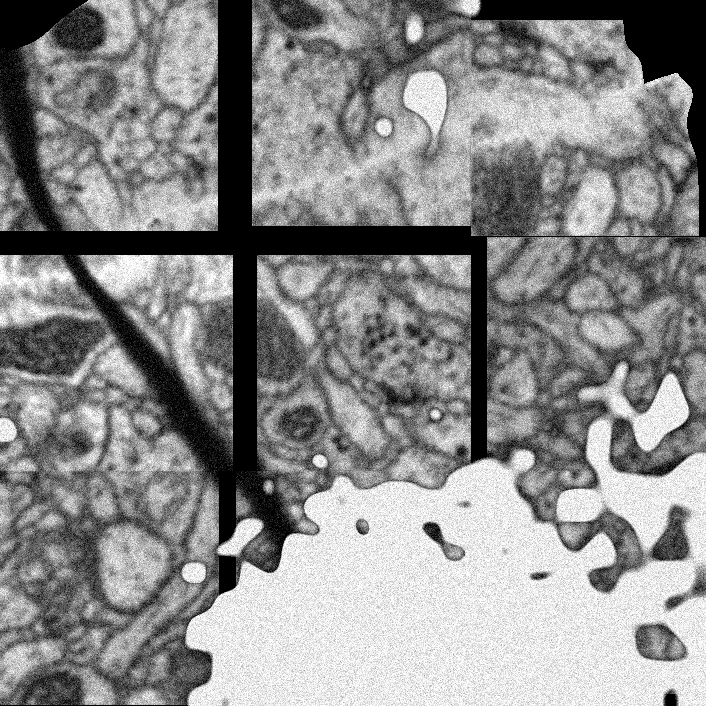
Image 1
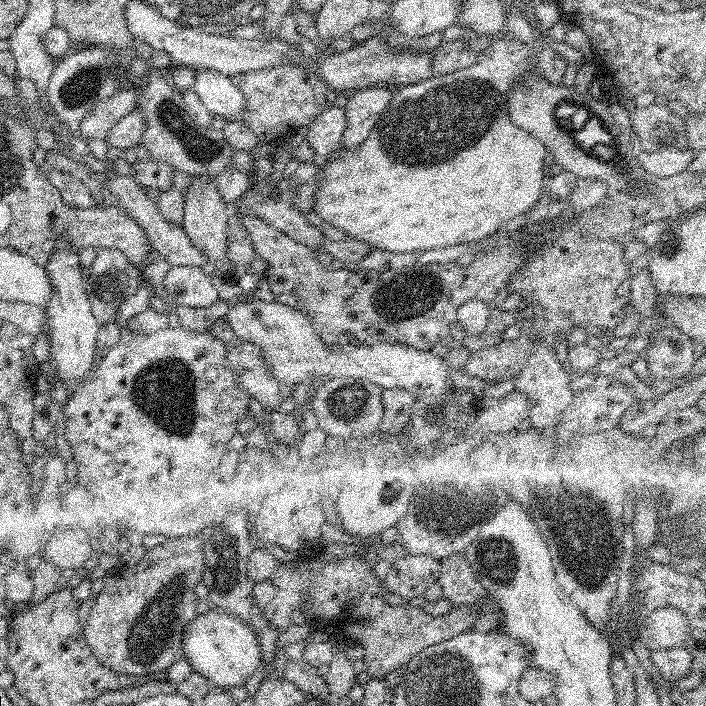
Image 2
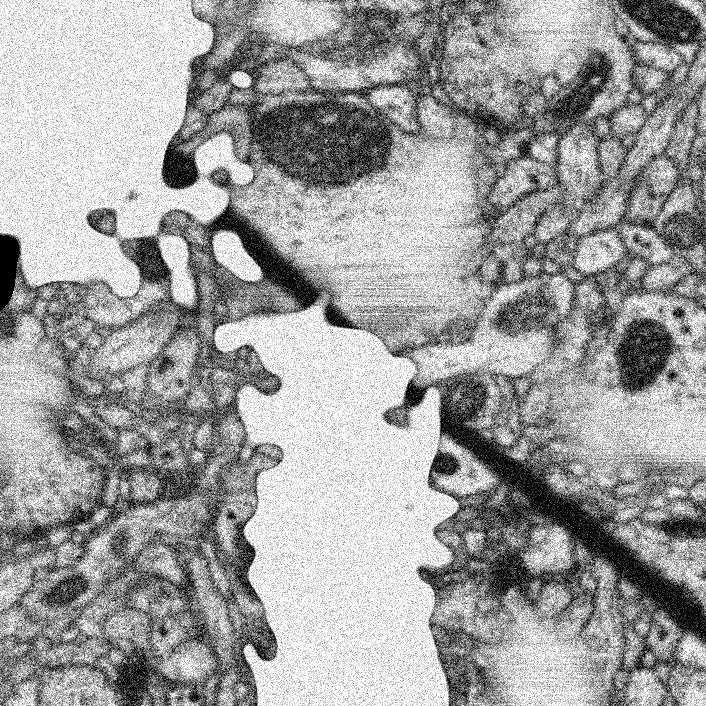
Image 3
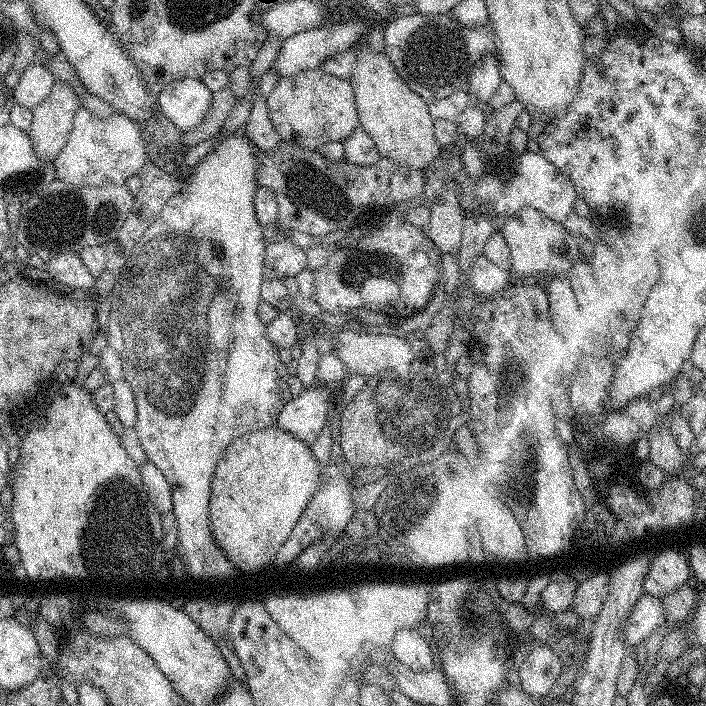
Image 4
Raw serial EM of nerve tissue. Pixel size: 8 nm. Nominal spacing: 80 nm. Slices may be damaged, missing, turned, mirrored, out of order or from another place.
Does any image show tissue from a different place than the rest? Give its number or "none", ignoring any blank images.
4

